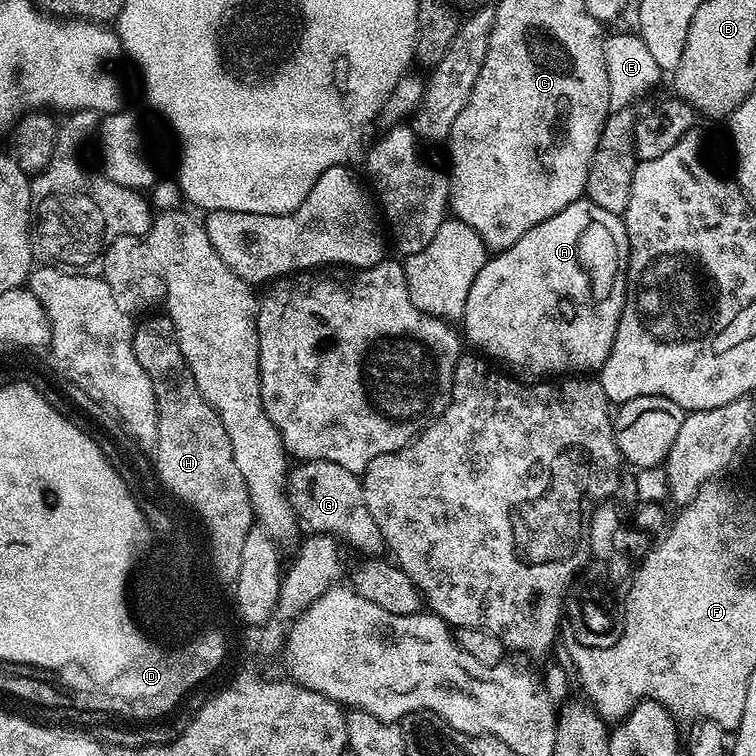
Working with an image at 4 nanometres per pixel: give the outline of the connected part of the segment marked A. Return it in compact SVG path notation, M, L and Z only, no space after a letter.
M586 198L578 199L570 206L566 206L566 210L554 214L554 218L546 218L546 222L538 222L538 226L534 226L534 230L526 230L526 234L522 234L522 238L518 238L518 242L514 242L514 246L495 253L484 263L482 270L478 270L478 278L474 278L474 286L470 286L470 294L466 294L466 310L462 317L463 335L466 337L467 343L469 340L477 348L473 348L477 353L483 354L493 361L501 360L502 363L509 364L513 368L509 368L513 373L524 378L560 378L565 374L599 373L600 367L604 365L614 346L614 334L618 330L618 322L624 309L627 259L628 235L623 219L615 212L602 210L602 206L594 206L594 202L590 202Z

